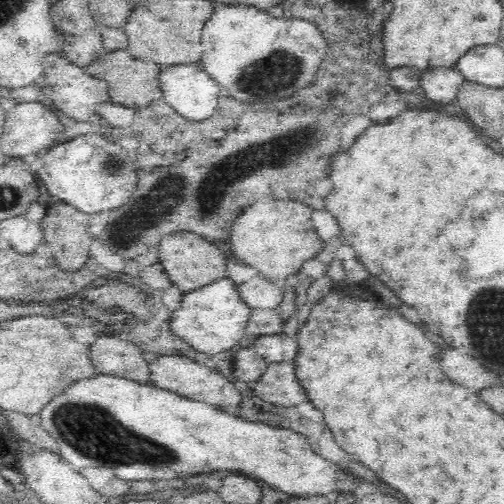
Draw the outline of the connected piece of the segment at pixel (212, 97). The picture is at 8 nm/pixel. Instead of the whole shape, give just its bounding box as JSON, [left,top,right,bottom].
[160,64,219,120]

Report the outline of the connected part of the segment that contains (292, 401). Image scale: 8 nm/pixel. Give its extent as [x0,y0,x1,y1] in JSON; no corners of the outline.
[254,361,308,407]

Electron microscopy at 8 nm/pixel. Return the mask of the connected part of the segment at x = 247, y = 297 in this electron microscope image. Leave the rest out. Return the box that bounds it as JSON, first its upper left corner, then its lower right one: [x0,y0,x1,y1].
[237,272,284,309]

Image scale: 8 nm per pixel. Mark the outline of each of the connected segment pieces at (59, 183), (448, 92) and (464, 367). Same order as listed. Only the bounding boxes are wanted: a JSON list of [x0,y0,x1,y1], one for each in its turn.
[[38,133,138,214],[420,68,462,104],[440,348,499,391]]

